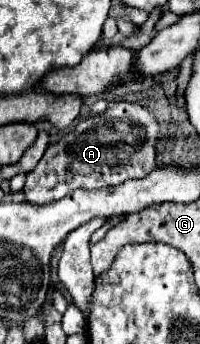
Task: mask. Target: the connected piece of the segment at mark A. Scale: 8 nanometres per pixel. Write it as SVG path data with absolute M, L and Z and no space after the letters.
M118 102L104 114L80 120L74 132L68 132L46 148L38 166L26 176L26 202L44 206L62 200L76 188L108 188L130 178L148 176L154 170L154 158L158 154L158 130L160 126L154 114L130 102Z

